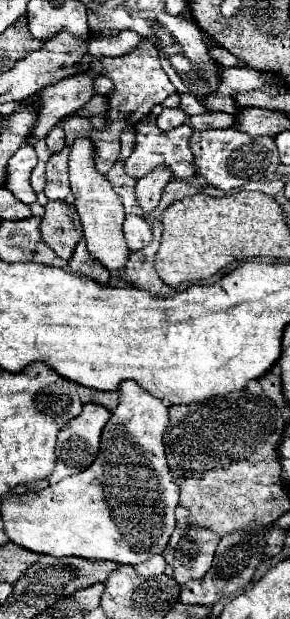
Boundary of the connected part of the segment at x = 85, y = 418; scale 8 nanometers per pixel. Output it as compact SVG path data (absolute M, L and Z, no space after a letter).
M83 404L83 412L69 420L61 432L59 432L59 438L57 438L57 464L55 464L55 470L53 474L47 478L49 484L57 484L59 480L67 478L67 476L73 476L73 474L79 474L83 472L85 468L89 468L97 456L97 450L99 450L99 438L101 438L101 430L103 426L107 424L107 420L111 418L111 412L99 404Z

